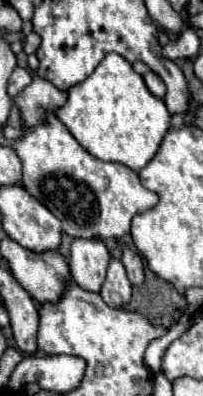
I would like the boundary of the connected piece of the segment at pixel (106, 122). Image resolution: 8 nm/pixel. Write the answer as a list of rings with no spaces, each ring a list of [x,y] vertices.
[[[117,53],[105,55],[85,81],[69,87],[67,101],[57,107],[55,115],[91,155],[101,161],[123,163],[133,171],[139,171],[153,159],[165,131],[171,127],[171,113],[163,99],[151,95],[143,77]]]

